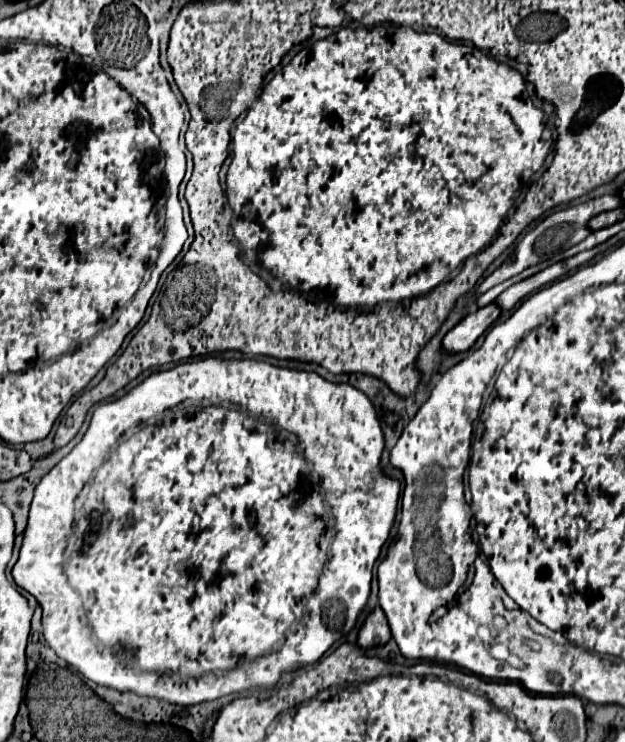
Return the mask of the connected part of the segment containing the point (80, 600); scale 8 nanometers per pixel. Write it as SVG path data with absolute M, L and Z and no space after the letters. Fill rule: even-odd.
M206 357L200 361L180 363L168 371L152 373L144 383L140 383L136 389L126 393L122 399L102 403L98 407L102 409L94 411L84 439L38 483L30 507L28 527L24 531L20 557L12 569L12 577L16 585L22 587L24 591L30 591L30 595L34 595L38 605L42 607L44 637L60 659L74 665L84 677L88 677L98 685L116 691L134 691L138 695L166 699L170 703L186 707L202 701L214 701L234 691L240 693L250 687L270 689L278 683L282 671L294 671L300 665L316 663L332 647L332 643L340 639L340 635L346 635L354 627L360 611L368 601L372 567L380 557L380 549L390 535L390 527L394 523L398 495L400 495L400 483L380 473L378 463L384 449L384 435L376 419L376 411L370 399L362 391L358 391L348 383L340 383L340 385L328 383L318 373L312 371L306 373L306 371L280 369L270 363L252 361L252 359L222 361L222 359ZM204 399L208 399L210 405L200 409L200 405L204 403L196 403L196 401L204 401ZM224 401L232 405L240 405L250 415L244 415L244 411L240 411L238 407L228 409L216 405ZM294 443L298 445L298 451L303 452L304 459L312 467L311 489L301 482L300 477L302 471L306 469L306 463L296 453ZM298 486L303 488L302 495L298 493ZM236 507L256 507L264 515L234 513L234 511L242 511Z

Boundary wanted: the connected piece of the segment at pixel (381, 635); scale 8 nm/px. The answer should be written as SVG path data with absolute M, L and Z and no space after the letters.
M376 607L362 623L358 631L358 645L368 649L374 645L384 645L390 639L390 625L386 623L386 615L380 607Z

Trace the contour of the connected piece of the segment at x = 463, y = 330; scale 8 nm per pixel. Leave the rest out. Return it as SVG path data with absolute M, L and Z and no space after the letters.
M490 303L488 307L484 309L478 309L476 313L470 313L466 315L454 329L450 329L444 337L444 343L442 343L442 351L444 353L464 353L468 351L474 341L500 317L500 309Z

